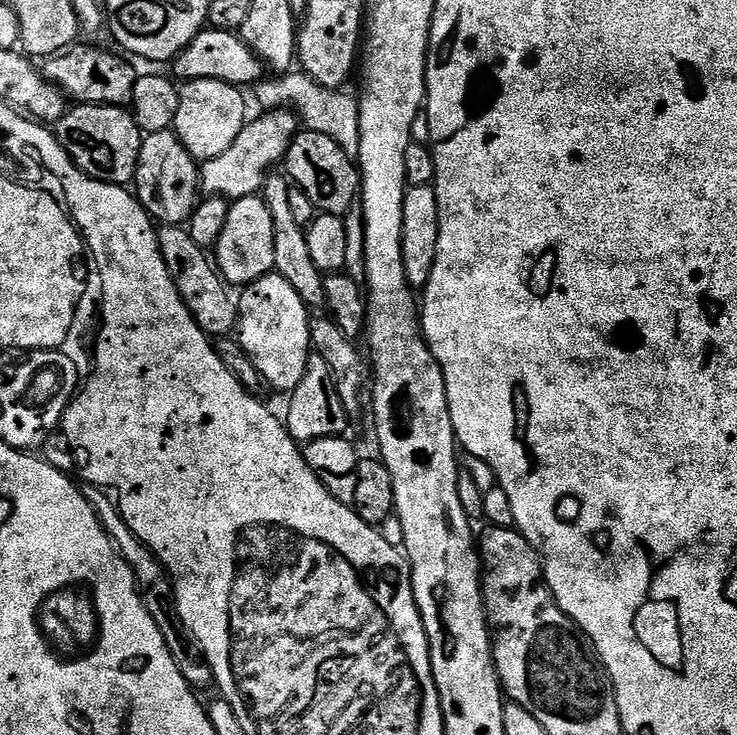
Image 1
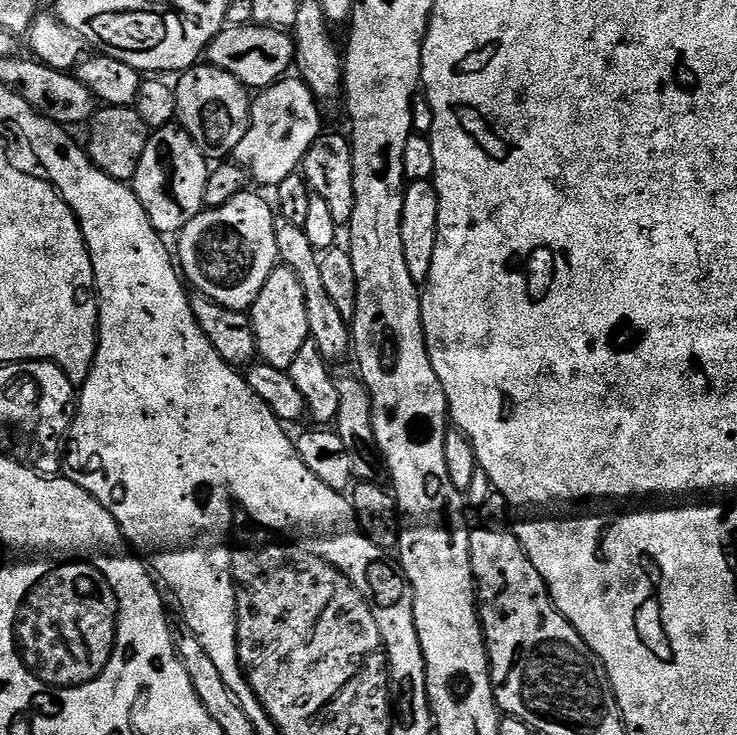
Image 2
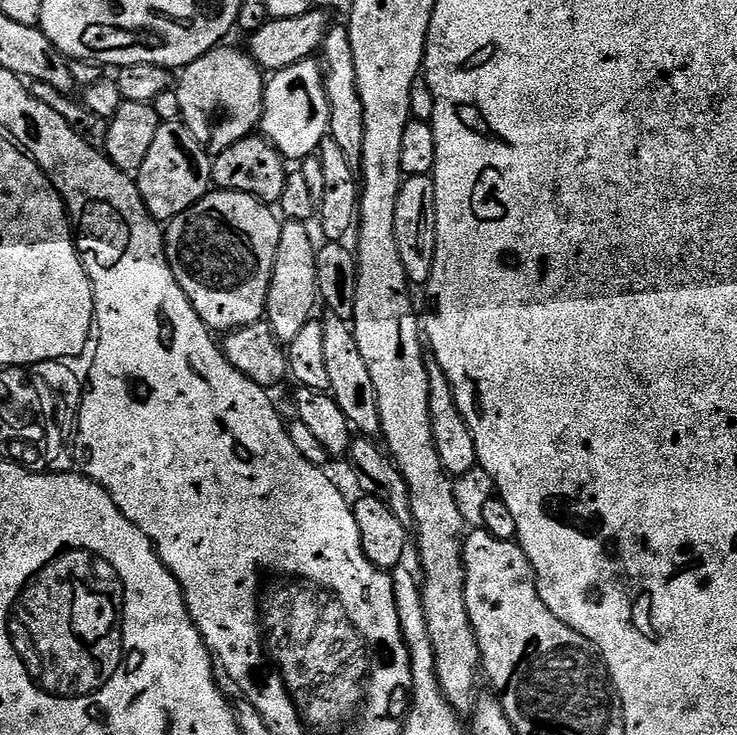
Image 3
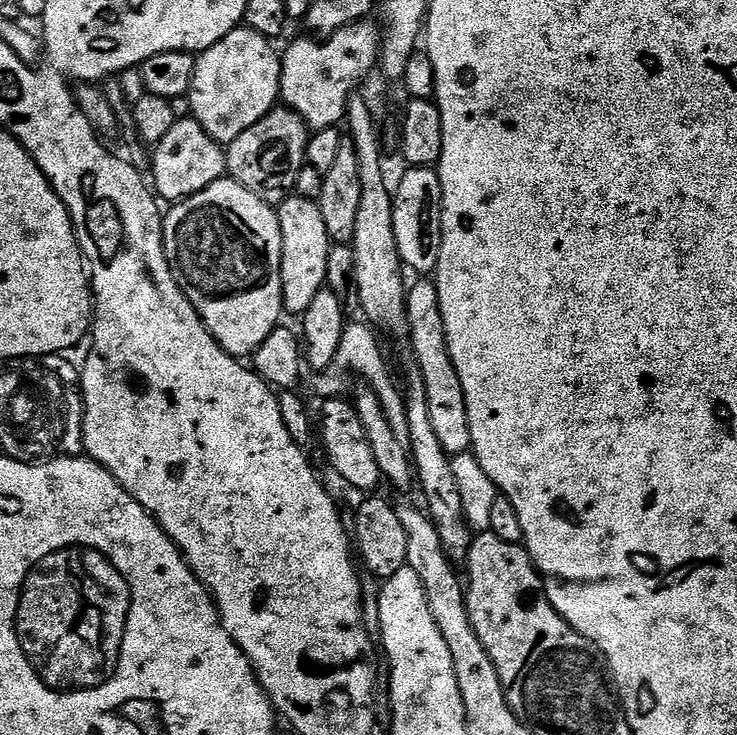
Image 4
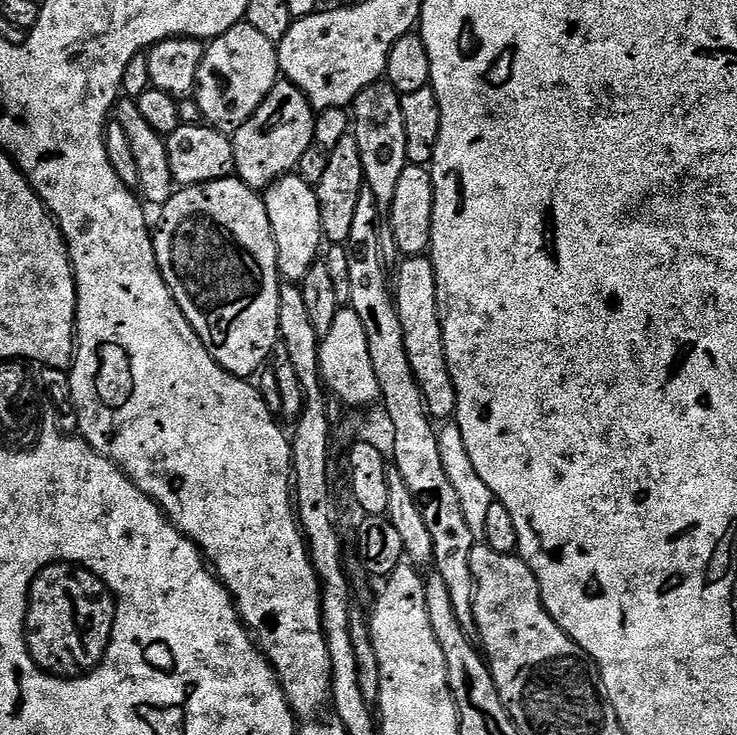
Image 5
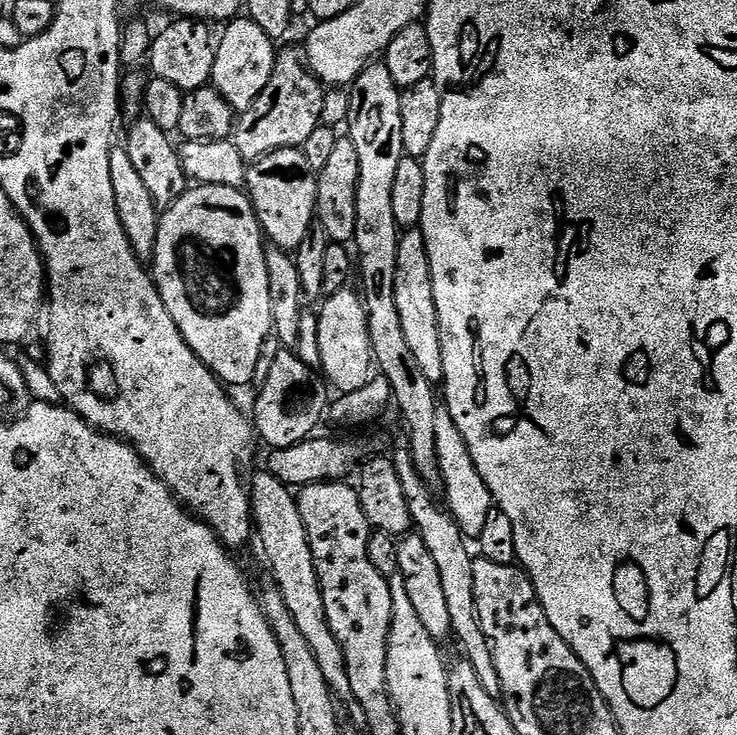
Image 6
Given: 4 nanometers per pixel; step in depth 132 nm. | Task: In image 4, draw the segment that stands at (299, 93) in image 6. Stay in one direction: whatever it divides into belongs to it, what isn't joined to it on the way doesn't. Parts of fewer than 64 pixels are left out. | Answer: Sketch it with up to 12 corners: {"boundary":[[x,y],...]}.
{"boundary":[[277,106],[226,145],[227,175],[263,204],[289,195],[309,137]]}

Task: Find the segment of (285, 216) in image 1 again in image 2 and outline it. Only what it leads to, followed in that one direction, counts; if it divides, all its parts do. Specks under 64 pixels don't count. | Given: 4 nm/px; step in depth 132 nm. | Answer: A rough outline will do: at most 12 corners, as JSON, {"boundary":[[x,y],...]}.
{"boundary":[[276,216],[279,263],[300,279],[311,340],[325,360],[353,351],[350,322],[304,230]]}

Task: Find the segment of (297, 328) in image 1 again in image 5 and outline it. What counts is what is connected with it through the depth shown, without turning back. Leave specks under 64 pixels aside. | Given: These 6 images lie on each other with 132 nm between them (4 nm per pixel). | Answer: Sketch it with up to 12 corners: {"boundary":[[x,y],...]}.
{"boundary":[[285,174],[263,189],[281,277],[322,252],[315,187]]}

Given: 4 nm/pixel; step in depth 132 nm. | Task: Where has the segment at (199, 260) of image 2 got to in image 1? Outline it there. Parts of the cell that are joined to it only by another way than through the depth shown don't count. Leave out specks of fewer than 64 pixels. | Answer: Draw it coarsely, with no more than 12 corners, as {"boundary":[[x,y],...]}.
{"boundary":[[263,195],[229,207],[214,263],[229,285],[273,271]]}

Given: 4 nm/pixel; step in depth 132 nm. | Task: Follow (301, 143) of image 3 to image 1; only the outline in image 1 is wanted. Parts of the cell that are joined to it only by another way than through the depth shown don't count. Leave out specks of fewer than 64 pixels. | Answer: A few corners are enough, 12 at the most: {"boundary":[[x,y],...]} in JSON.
{"boundary":[[291,110],[249,119],[199,165],[200,191],[235,202],[263,189],[298,131]]}

